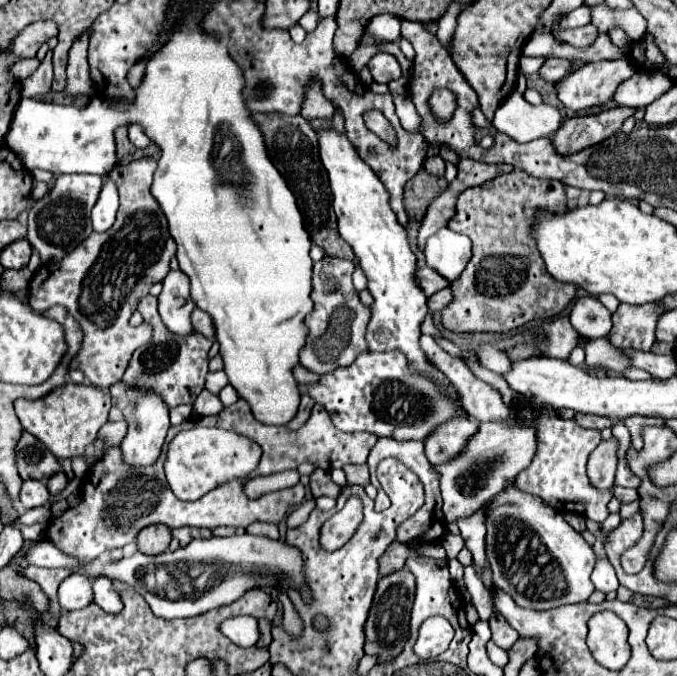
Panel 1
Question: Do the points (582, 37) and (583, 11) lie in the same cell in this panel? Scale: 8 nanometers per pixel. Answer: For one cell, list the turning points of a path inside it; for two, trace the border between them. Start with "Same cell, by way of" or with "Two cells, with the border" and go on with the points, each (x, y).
Two cells, with the border (559, 30), (575, 29), (591, 23)

